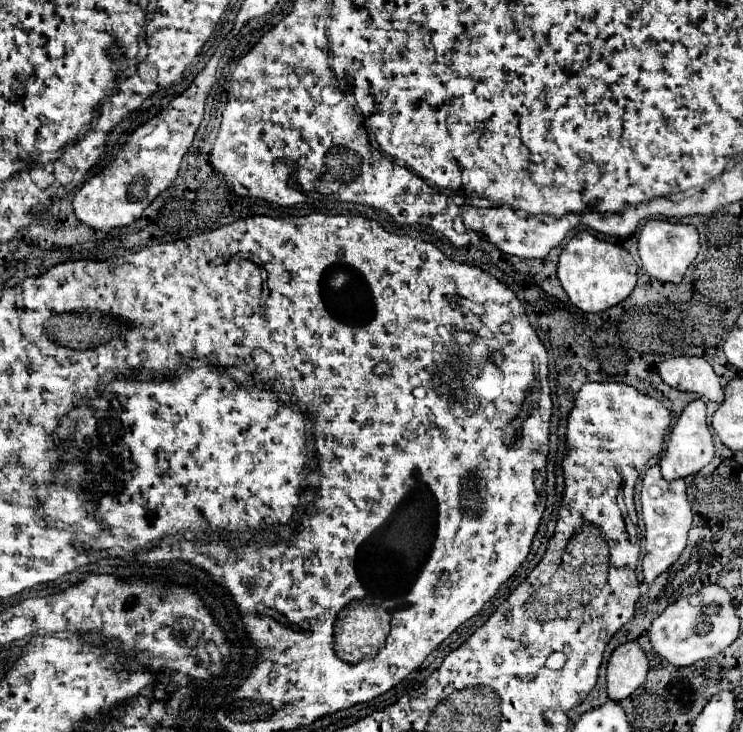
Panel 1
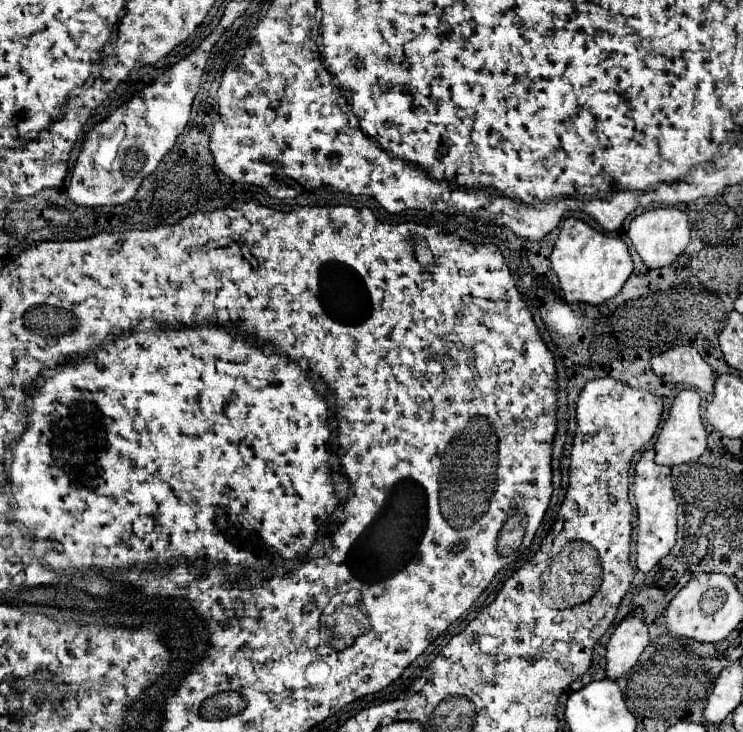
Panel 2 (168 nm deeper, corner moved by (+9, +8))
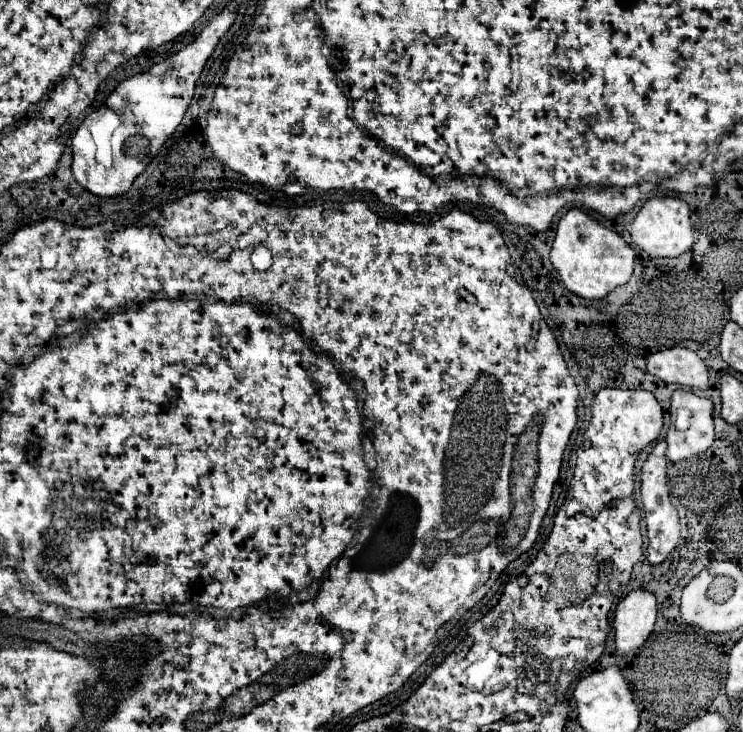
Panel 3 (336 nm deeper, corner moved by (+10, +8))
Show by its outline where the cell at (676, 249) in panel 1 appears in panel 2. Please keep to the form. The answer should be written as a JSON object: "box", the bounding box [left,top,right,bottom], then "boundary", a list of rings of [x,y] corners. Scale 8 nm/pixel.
{"box":[629,207,691,269],"boundary":[[[655,207],[655,209],[643,211],[629,225],[629,239],[635,247],[635,251],[641,255],[643,263],[651,269],[671,265],[689,245],[689,239],[691,239],[689,233],[691,233],[691,229],[689,229],[689,221],[687,221],[687,213],[677,207]]]}

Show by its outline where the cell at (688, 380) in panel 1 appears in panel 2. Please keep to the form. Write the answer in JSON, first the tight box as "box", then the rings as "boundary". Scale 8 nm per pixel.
{"box":[651,347,713,393],"boundary":[[[673,347],[651,359],[651,369],[665,381],[685,383],[699,391],[713,393],[713,371],[693,347]]]}

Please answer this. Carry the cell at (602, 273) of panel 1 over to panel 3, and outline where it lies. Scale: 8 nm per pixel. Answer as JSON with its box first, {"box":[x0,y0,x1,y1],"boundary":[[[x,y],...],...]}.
{"box":[550,209,634,299],"boundary":[[[570,209],[556,227],[556,239],[550,251],[554,269],[560,273],[568,291],[584,299],[604,299],[618,285],[628,283],[634,271],[634,251],[616,231],[596,223],[582,209]]]}

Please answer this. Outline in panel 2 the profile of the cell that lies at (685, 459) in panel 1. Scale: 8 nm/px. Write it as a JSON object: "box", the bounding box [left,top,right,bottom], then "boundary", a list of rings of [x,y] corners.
{"box":[655,389,707,467],"boundary":[[[683,389],[677,393],[677,397],[671,405],[669,419],[665,421],[665,425],[657,437],[657,443],[655,443],[655,451],[657,451],[655,461],[659,465],[673,467],[673,465],[681,465],[681,463],[691,463],[697,457],[701,457],[701,453],[707,449],[707,431],[703,427],[699,407],[701,407],[701,397],[697,395],[697,391]]]}

